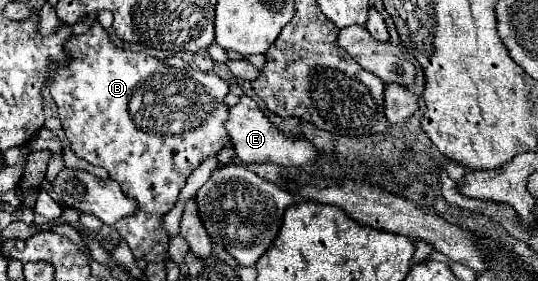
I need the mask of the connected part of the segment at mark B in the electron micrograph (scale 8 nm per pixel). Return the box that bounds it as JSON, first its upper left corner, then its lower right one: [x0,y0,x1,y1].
[49,19,229,263]

